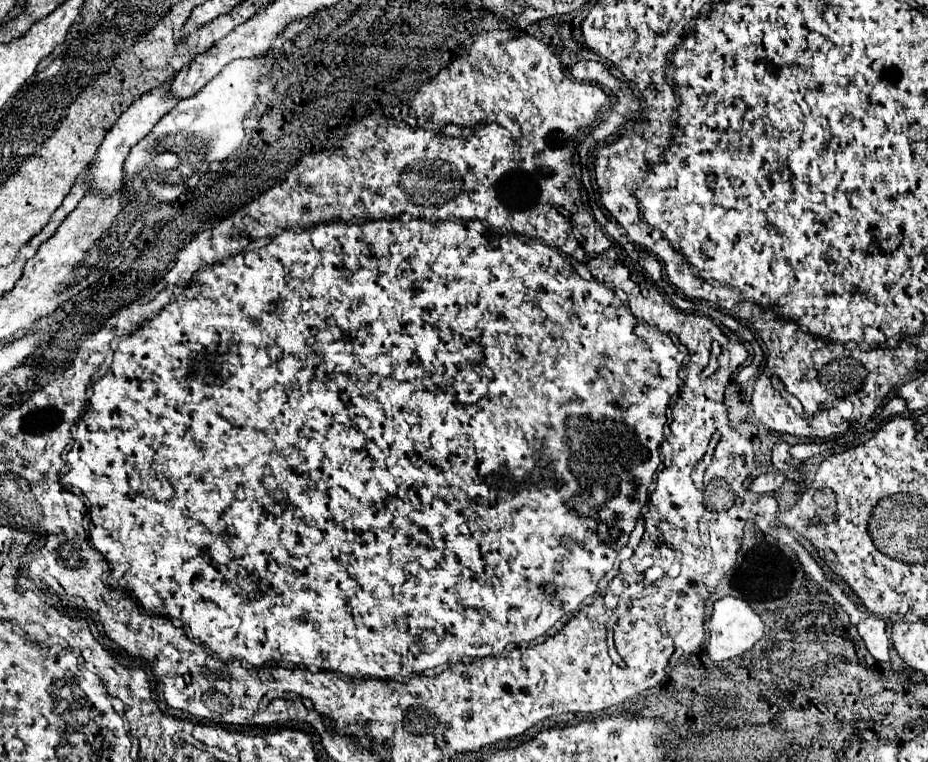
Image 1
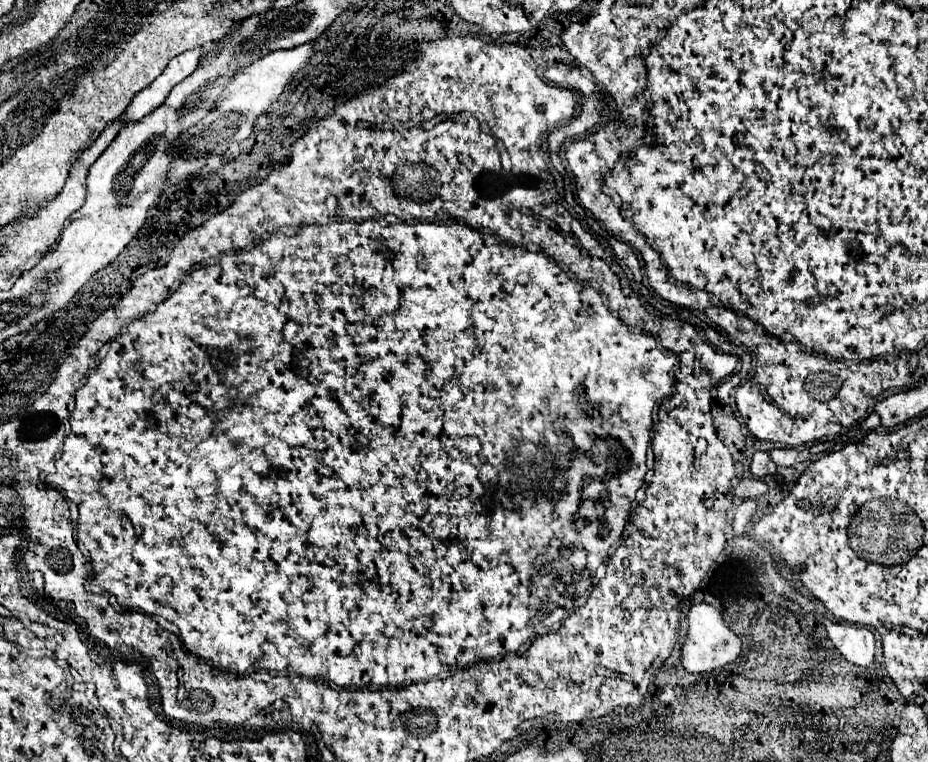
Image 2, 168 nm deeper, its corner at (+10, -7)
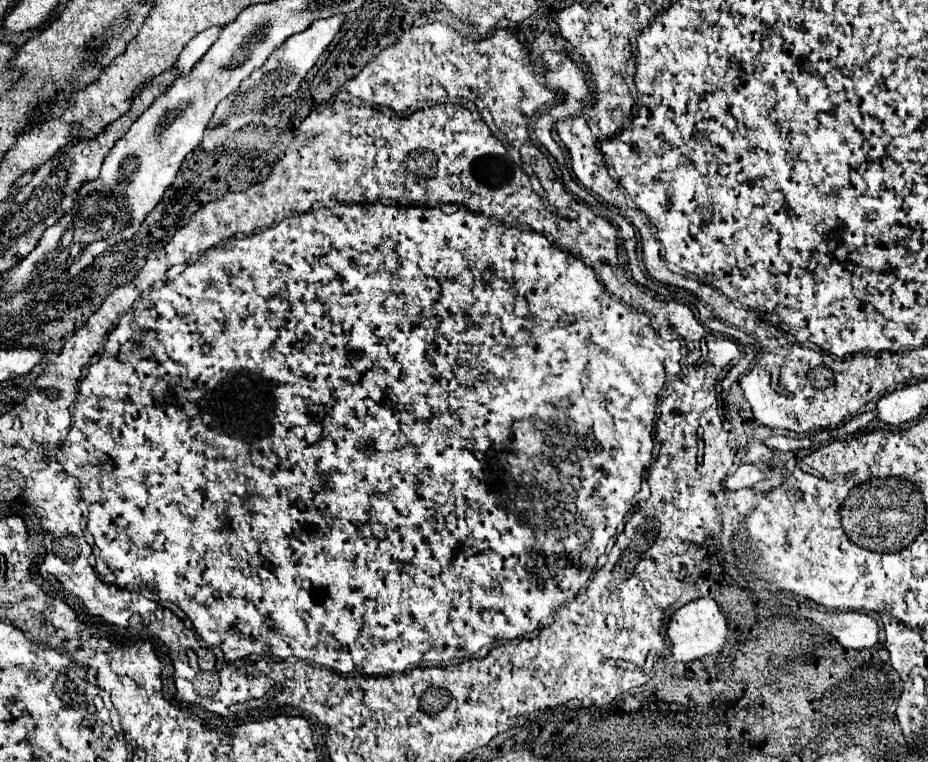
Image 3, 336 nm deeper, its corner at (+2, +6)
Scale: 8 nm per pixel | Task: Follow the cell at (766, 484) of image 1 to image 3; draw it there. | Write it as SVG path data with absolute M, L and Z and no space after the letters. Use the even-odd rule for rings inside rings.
M743 465L735 473L735 483L741 485L741 487L751 487L751 485L755 485L761 479L763 479L763 473L757 471L753 465Z

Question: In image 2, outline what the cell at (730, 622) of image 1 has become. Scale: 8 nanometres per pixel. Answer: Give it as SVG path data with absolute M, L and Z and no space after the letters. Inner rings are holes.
M693 604L687 614L687 640L681 646L681 666L691 674L701 674L731 664L739 652L741 640L723 622L721 612L709 604Z

